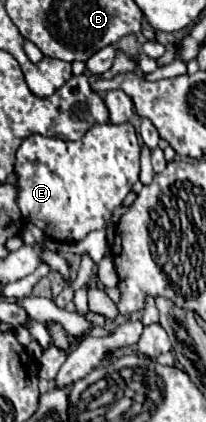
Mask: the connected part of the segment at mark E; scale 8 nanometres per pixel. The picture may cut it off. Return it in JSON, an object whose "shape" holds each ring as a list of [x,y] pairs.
{"shape":[[[130,123],[94,125],[78,141],[62,141],[54,137],[30,135],[28,139],[24,139],[24,143],[16,153],[16,175],[20,187],[18,207],[24,219],[40,227],[48,239],[60,243],[76,243],[82,241],[90,231],[104,229],[108,225],[114,209],[120,207],[126,193],[138,181],[138,173],[140,173],[140,143]]]}

